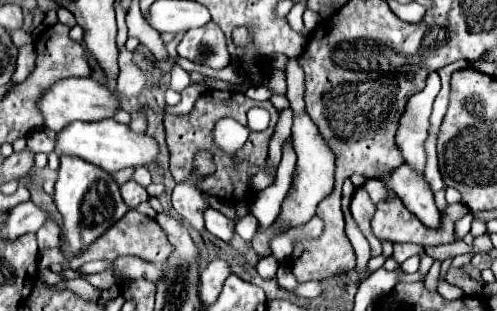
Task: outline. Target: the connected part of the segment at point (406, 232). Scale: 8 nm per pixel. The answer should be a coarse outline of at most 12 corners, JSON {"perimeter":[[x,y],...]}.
{"perimeter":[[397,198],[377,204],[371,230],[381,242],[429,248],[451,242],[453,222],[467,212],[453,204],[443,226],[429,230]]}

